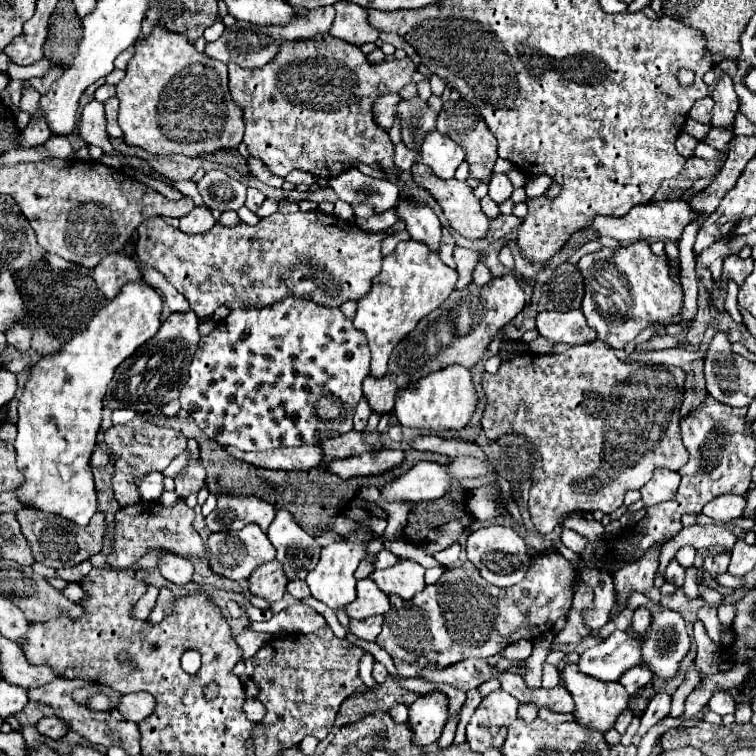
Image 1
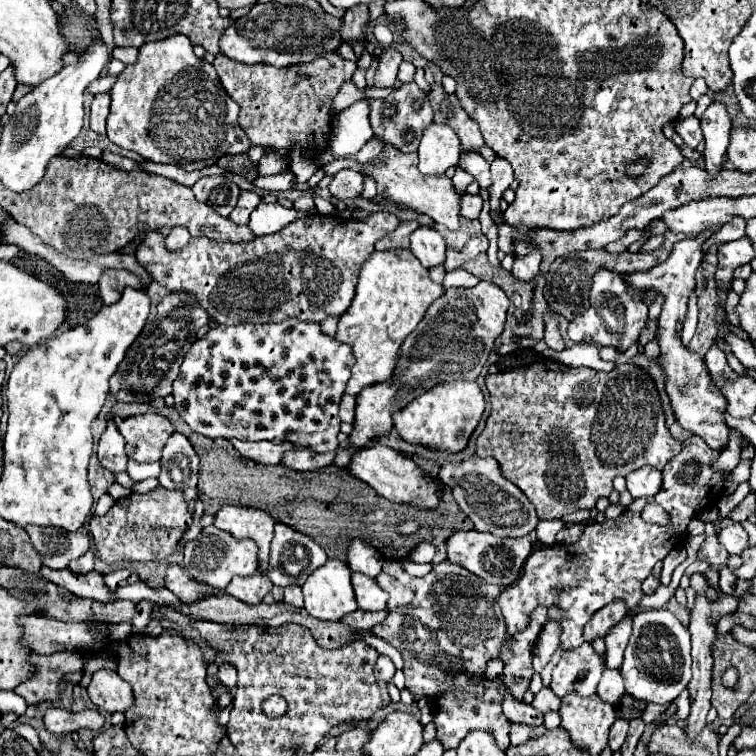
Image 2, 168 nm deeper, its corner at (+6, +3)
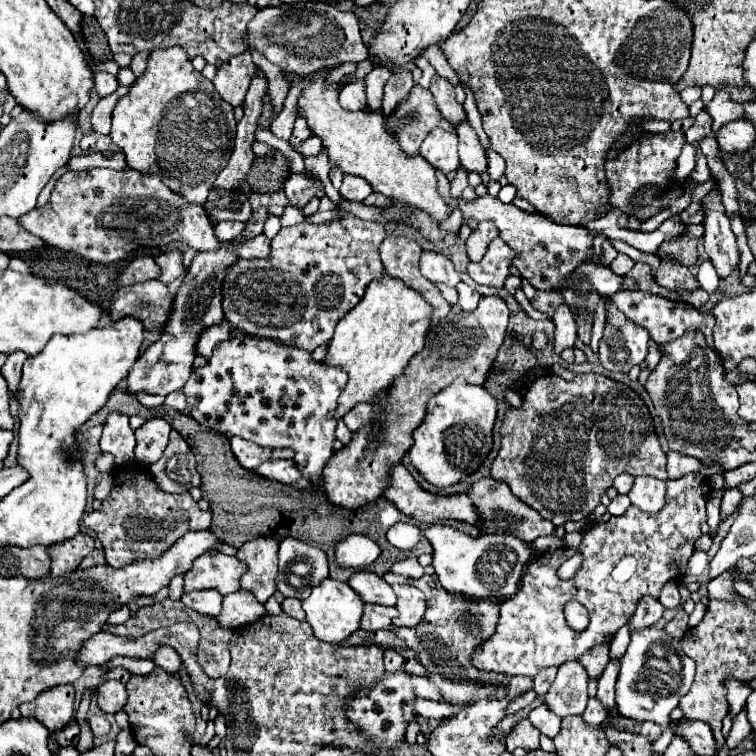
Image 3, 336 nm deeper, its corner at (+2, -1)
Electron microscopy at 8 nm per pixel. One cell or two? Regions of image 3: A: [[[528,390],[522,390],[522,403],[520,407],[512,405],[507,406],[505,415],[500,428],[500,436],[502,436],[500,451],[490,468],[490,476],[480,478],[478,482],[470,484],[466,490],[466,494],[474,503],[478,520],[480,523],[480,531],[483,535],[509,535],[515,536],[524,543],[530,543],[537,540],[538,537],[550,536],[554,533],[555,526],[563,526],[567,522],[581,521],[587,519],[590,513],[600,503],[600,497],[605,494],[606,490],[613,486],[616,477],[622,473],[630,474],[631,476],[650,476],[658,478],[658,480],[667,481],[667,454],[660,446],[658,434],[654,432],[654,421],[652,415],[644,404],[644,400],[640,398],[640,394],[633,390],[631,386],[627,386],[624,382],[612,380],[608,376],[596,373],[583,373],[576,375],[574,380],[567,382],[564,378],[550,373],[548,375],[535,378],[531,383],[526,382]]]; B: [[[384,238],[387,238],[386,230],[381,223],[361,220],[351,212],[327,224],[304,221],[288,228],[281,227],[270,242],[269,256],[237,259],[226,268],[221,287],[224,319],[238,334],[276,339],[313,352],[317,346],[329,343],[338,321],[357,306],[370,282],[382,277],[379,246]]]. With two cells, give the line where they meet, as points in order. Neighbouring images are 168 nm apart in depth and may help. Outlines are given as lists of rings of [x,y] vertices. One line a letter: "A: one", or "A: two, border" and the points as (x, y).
A: two, border (490, 477), (503, 481), (515, 496), (533, 507), (554, 527)
B: one

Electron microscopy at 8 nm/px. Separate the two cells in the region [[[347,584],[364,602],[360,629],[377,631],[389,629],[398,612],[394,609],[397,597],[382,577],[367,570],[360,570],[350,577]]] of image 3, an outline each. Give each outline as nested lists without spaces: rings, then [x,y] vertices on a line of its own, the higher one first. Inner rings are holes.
[[[360,570],[350,577],[347,584],[362,598],[364,605],[379,604],[393,607],[397,597],[391,586],[382,577],[367,570]]]
[[[366,604],[360,621],[360,629],[364,631],[389,629],[397,615],[398,612],[394,607]]]

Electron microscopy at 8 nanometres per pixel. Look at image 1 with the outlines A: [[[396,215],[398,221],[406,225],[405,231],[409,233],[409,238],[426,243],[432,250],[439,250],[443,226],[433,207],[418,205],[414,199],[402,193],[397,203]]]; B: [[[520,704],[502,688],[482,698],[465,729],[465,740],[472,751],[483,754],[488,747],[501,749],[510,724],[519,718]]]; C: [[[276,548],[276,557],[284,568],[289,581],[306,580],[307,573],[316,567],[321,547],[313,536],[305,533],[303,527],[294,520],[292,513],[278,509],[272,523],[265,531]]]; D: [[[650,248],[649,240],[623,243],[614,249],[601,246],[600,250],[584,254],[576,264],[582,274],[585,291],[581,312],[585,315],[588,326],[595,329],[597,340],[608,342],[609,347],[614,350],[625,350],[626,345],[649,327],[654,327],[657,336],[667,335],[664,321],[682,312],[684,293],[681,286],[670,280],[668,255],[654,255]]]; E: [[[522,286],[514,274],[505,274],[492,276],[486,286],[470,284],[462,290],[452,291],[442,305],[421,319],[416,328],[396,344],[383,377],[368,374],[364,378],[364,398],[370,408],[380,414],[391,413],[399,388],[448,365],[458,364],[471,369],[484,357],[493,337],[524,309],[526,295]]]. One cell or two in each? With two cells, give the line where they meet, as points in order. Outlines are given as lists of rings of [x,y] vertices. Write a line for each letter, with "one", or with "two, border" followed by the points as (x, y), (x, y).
A: one
B: one
C: one
D: one
E: one

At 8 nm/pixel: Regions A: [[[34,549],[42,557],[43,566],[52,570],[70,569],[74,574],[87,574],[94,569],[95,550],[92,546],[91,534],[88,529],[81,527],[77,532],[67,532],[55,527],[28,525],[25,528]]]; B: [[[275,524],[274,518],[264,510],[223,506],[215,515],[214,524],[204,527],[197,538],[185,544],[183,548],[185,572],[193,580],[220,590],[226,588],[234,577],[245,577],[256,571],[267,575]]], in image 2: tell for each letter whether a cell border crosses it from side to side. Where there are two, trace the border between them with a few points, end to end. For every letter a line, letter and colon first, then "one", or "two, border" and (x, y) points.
A: two, border (92, 548), (75, 560), (72, 560), (67, 567)
B: two, border (213, 525), (239, 540), (249, 538), (257, 546), (257, 570)

